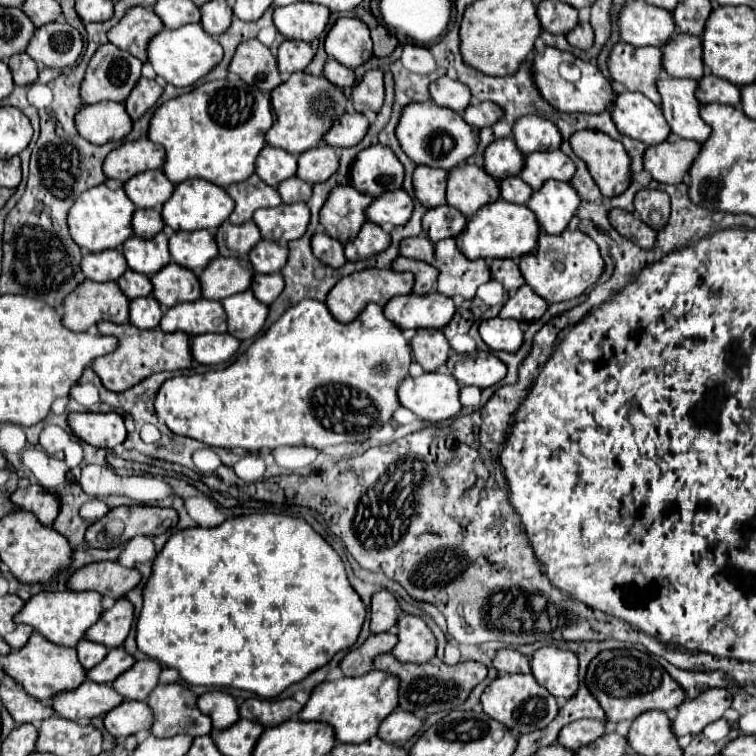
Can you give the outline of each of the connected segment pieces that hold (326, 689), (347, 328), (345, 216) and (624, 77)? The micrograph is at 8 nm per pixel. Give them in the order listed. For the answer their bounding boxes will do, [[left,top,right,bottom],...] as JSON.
[[298,669,398,743],[156,301,412,451],[320,185,374,245],[608,43,664,105]]

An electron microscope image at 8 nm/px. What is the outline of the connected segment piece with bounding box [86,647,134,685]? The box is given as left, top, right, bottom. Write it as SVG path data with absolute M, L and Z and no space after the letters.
M114 647L114 649L108 651L108 655L104 657L102 663L98 663L96 667L92 667L86 673L86 679L94 681L94 683L106 683L106 685L110 685L120 673L124 673L132 665L134 665L134 657L130 657L124 651L124 647Z

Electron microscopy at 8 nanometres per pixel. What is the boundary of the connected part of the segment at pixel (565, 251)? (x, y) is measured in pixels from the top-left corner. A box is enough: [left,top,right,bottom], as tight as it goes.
[520,229,604,303]

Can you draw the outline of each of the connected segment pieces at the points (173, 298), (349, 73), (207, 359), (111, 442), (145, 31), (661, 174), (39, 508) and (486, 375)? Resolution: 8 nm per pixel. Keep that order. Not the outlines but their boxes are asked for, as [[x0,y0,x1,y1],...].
[[152,263,202,307],[324,59,356,87],[192,333,240,365],[68,413,126,449],[108,7,164,63],[644,133,702,185],[10,485,58,525],[446,351,508,389]]

